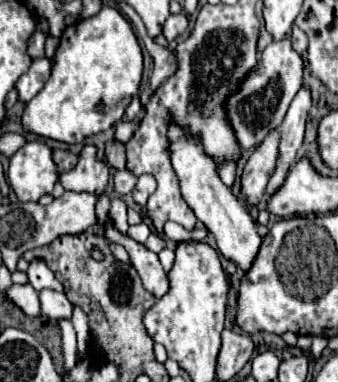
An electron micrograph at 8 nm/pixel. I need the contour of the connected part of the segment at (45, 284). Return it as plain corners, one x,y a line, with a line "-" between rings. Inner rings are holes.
32,260
30,268
28,268
28,280
36,290
42,288
52,288
56,292
64,292
64,286
56,280
56,276
52,274
52,270
42,262
42,260

